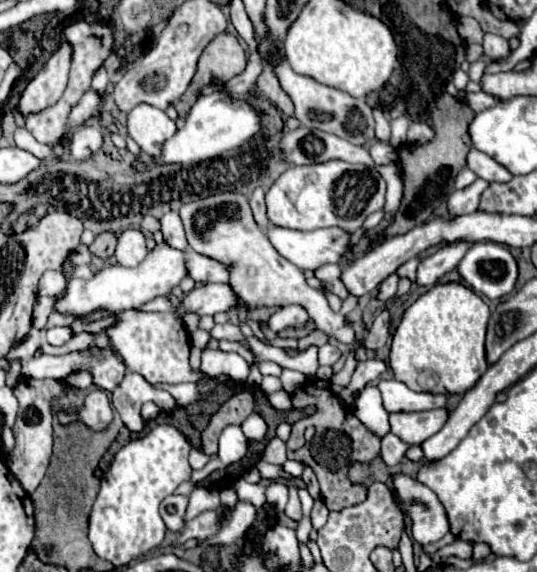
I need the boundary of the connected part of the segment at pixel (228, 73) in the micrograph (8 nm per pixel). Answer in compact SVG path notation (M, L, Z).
M223 32L223 34L215 36L203 50L197 72L195 72L185 96L181 98L181 102L187 102L187 106L191 106L197 100L203 86L213 84L215 80L217 82L231 80L233 76L237 76L245 70L245 64L247 64L245 52L233 34Z

